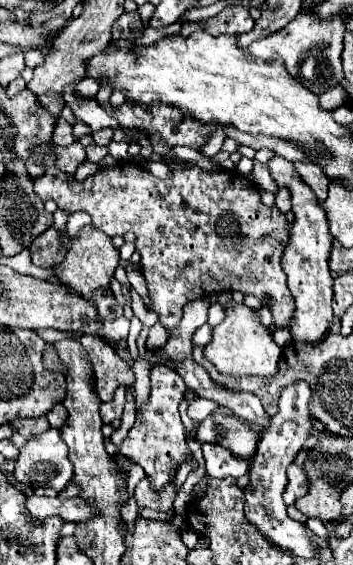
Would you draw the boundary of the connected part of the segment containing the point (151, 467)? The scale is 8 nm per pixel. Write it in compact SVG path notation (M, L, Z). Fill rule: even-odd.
M160 365L152 369L150 379L152 379L150 399L142 407L138 407L136 423L122 441L122 455L138 463L150 479L150 487L160 491L172 483L180 463L188 461L192 457L192 451L186 445L186 429L178 413L178 405L186 393L182 377L172 367Z

